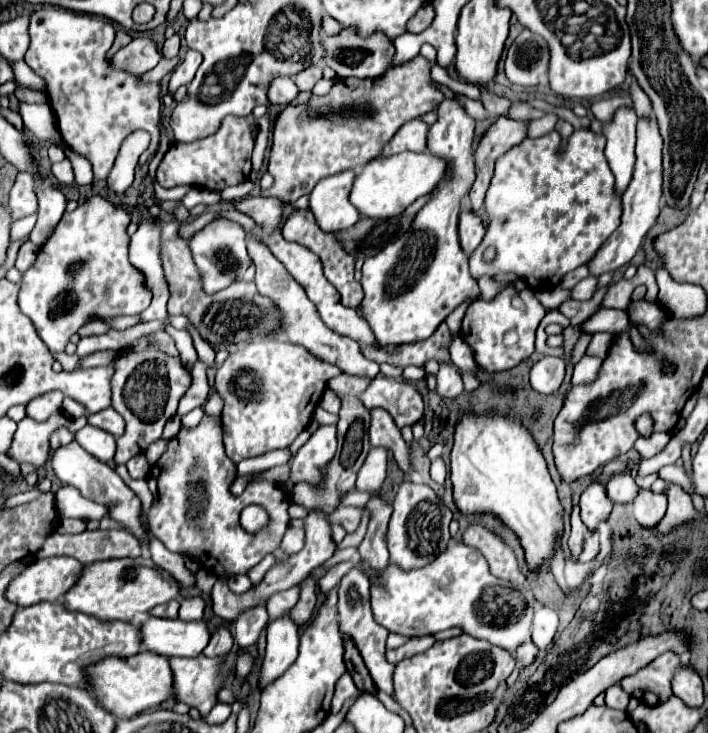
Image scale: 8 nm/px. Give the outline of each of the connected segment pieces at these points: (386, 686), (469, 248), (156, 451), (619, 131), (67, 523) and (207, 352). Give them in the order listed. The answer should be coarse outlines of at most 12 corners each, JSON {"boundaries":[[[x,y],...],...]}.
{"boundaries":[[[361,567],[339,583],[339,629],[353,637],[375,685],[393,693],[389,631],[371,613]],[[459,213],[461,249],[473,253],[485,237],[479,215]],[[159,439],[145,451],[149,464],[154,465],[165,452],[168,441]],[[633,109],[603,123],[605,157],[623,195],[635,167]],[[61,519],[57,533],[81,533],[85,521]],[[189,325],[199,359],[215,364],[215,349]]]}

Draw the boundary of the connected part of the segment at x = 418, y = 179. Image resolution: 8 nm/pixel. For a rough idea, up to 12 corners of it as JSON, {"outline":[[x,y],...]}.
{"outline":[[445,159],[369,161],[351,189],[365,217],[401,215],[443,179]]}

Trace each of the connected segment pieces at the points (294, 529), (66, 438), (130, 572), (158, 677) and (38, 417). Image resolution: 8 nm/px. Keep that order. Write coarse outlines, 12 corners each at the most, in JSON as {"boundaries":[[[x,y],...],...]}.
{"boundaries":[[[291,519],[281,551],[293,555],[305,545],[305,521]],[[65,427],[51,433],[51,449],[67,445],[73,433]],[[151,559],[85,567],[65,607],[131,621],[181,597]],[[141,651],[91,665],[93,695],[115,717],[173,699],[169,659]],[[61,391],[43,393],[27,403],[27,417],[47,421],[61,411]]]}

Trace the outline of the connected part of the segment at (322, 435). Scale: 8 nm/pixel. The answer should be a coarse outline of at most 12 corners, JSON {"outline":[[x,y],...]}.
{"outline":[[321,425],[291,463],[291,481],[319,485],[337,449]]}

